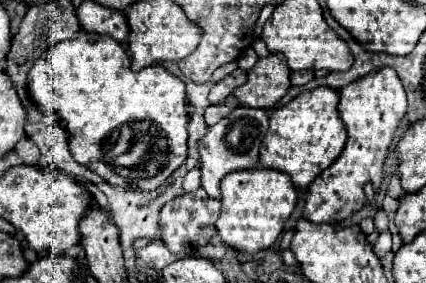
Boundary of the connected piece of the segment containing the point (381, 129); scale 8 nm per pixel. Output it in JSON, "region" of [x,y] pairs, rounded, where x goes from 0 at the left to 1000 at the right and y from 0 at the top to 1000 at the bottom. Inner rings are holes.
{"region":[[[906,233],[883,247],[831,297],[817,297],[798,325],[793,403],[817,459],[817,502],[803,544],[765,594],[728,657],[714,735],[714,770],[751,784],[793,784],[817,770],[826,749],[854,728],[854,650],[873,643],[878,664],[897,643],[897,580],[920,502],[925,459],[934,452],[944,410],[953,403],[953,325],[925,240]]]}

